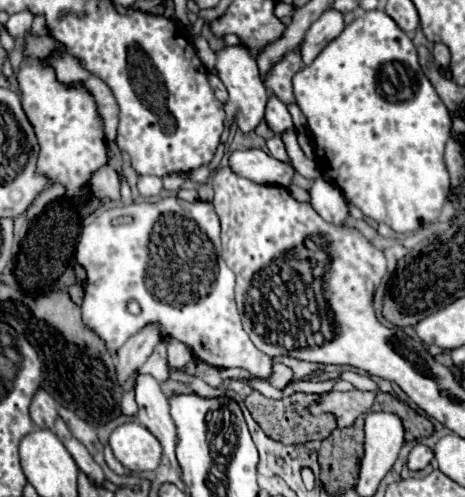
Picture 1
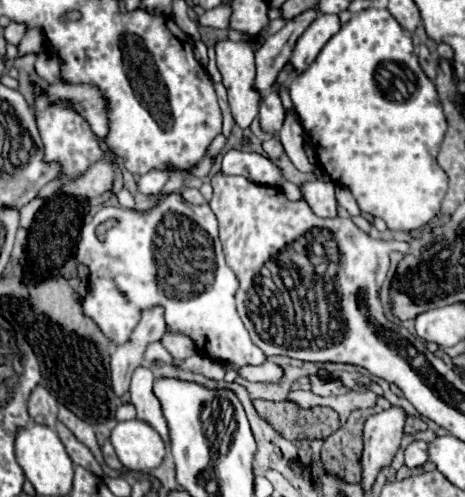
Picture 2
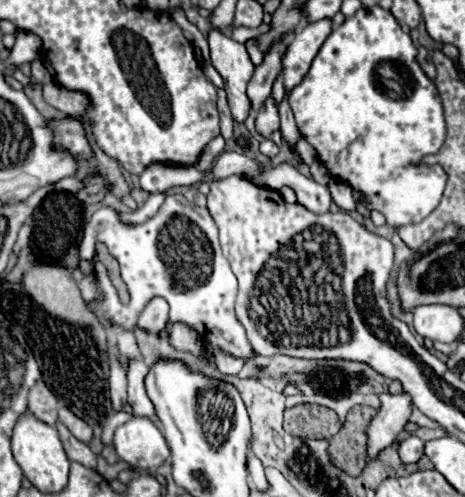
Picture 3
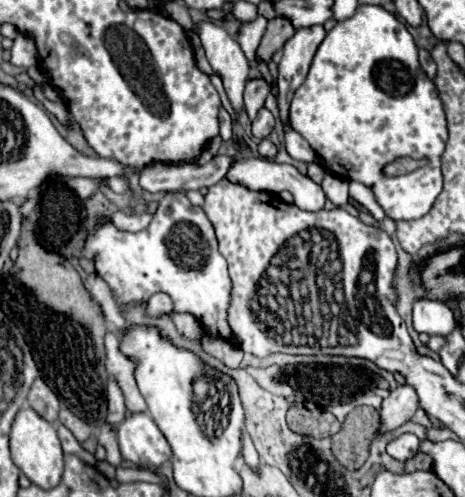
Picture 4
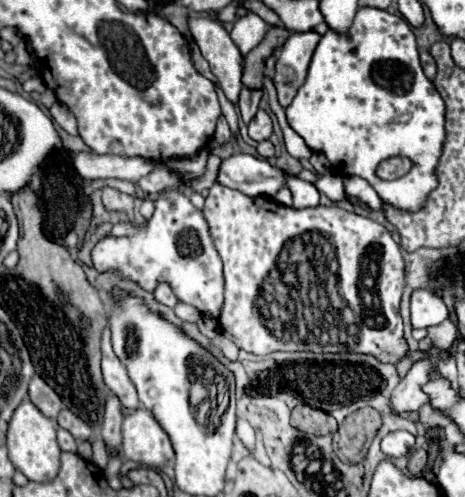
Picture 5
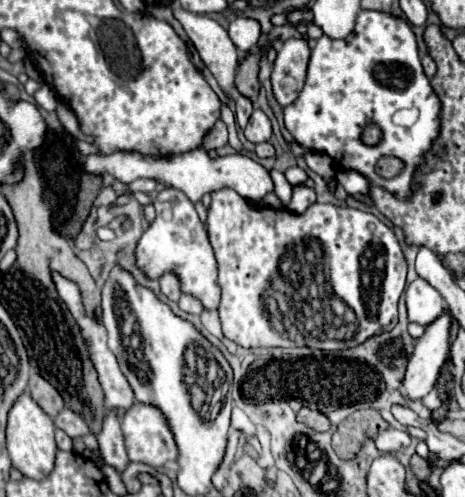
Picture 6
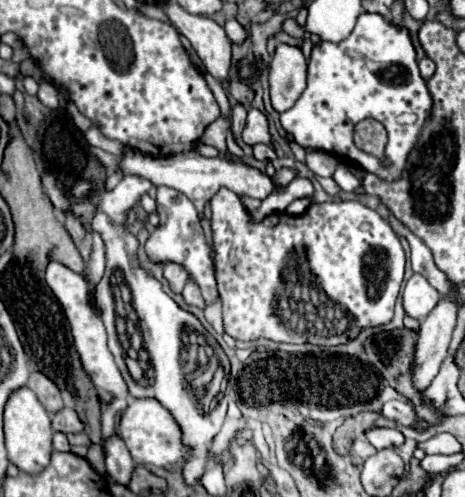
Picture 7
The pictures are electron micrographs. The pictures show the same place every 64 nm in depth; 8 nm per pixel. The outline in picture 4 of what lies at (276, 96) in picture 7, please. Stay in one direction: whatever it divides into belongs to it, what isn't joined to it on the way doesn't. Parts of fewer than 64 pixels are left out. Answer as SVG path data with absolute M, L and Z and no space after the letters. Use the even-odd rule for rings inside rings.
M322 26L300 28L284 44L282 60L278 64L278 110L282 122L288 122L288 108L296 88L306 80L310 62L324 40L326 30Z

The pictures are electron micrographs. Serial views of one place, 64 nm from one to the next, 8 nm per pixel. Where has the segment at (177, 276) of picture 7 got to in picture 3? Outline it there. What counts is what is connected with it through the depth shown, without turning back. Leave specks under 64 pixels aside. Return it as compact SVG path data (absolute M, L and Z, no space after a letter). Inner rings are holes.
M160 296L152 298L138 318L138 326L148 332L164 330L166 322L168 322L168 302Z

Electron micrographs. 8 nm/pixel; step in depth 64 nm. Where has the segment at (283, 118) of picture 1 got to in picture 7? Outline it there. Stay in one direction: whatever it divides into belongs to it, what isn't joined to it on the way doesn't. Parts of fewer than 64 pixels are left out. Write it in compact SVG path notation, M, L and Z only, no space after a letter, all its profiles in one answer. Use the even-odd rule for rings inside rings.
M250 108L248 110L248 118L246 118L246 128L242 132L242 140L250 146L262 142L262 144L270 144L270 134L268 134L268 120L266 116L256 110Z

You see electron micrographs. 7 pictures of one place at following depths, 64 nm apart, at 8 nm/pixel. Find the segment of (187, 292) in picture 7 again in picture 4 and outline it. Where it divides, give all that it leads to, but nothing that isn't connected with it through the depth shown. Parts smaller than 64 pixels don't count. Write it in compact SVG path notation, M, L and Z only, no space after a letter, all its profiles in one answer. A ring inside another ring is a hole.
M172 312L172 320L176 322L176 328L178 328L186 338L196 338L196 336L202 334L200 322L198 322L192 314L188 314L188 312L184 312L184 314Z

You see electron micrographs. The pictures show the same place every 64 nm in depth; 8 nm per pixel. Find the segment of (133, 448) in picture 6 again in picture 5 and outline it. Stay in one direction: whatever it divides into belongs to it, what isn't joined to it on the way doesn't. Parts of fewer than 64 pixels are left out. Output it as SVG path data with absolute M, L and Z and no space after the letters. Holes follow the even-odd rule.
M138 408L124 418L122 438L124 456L148 468L160 468L174 458L168 434L146 408Z

